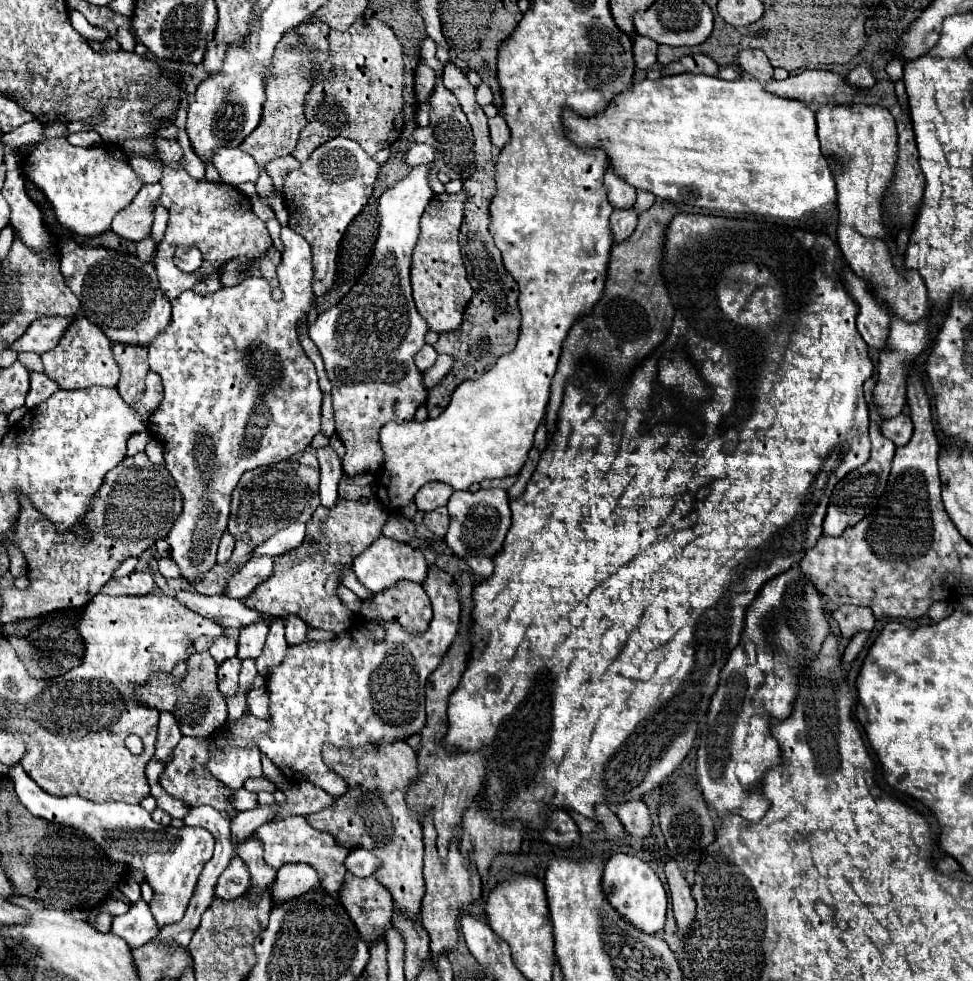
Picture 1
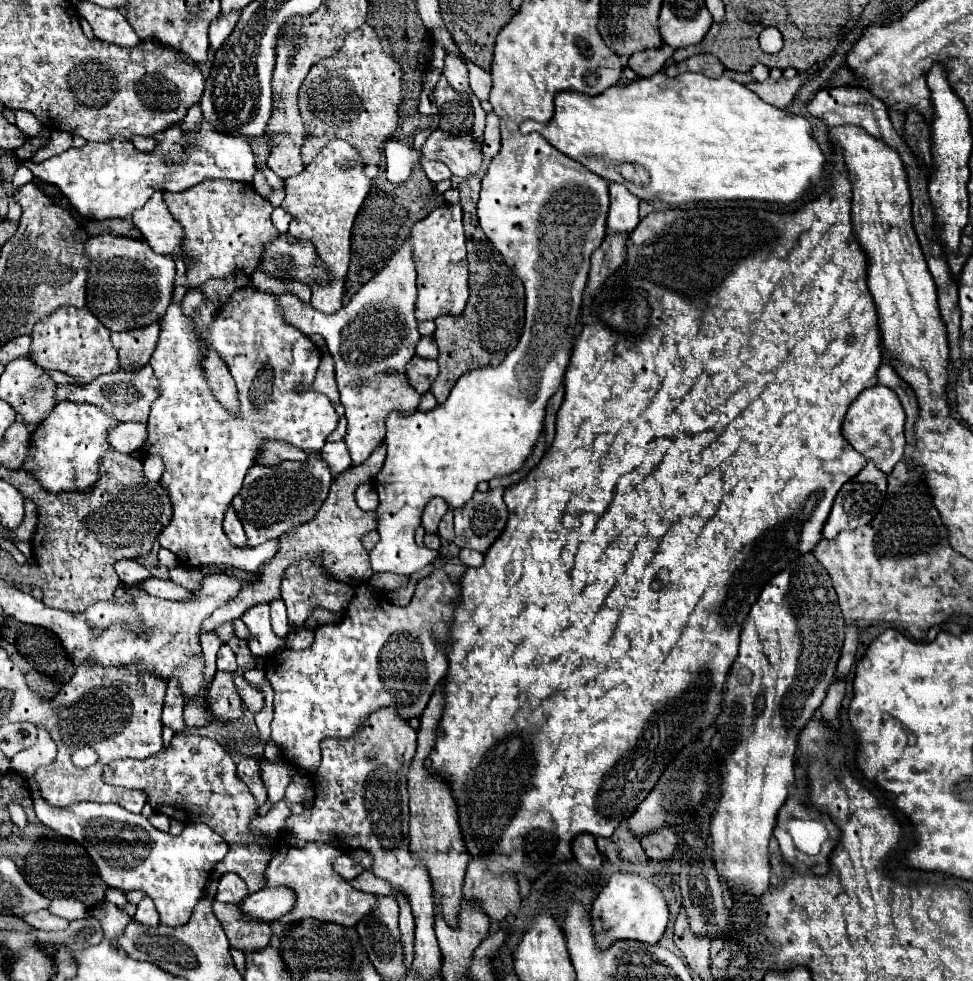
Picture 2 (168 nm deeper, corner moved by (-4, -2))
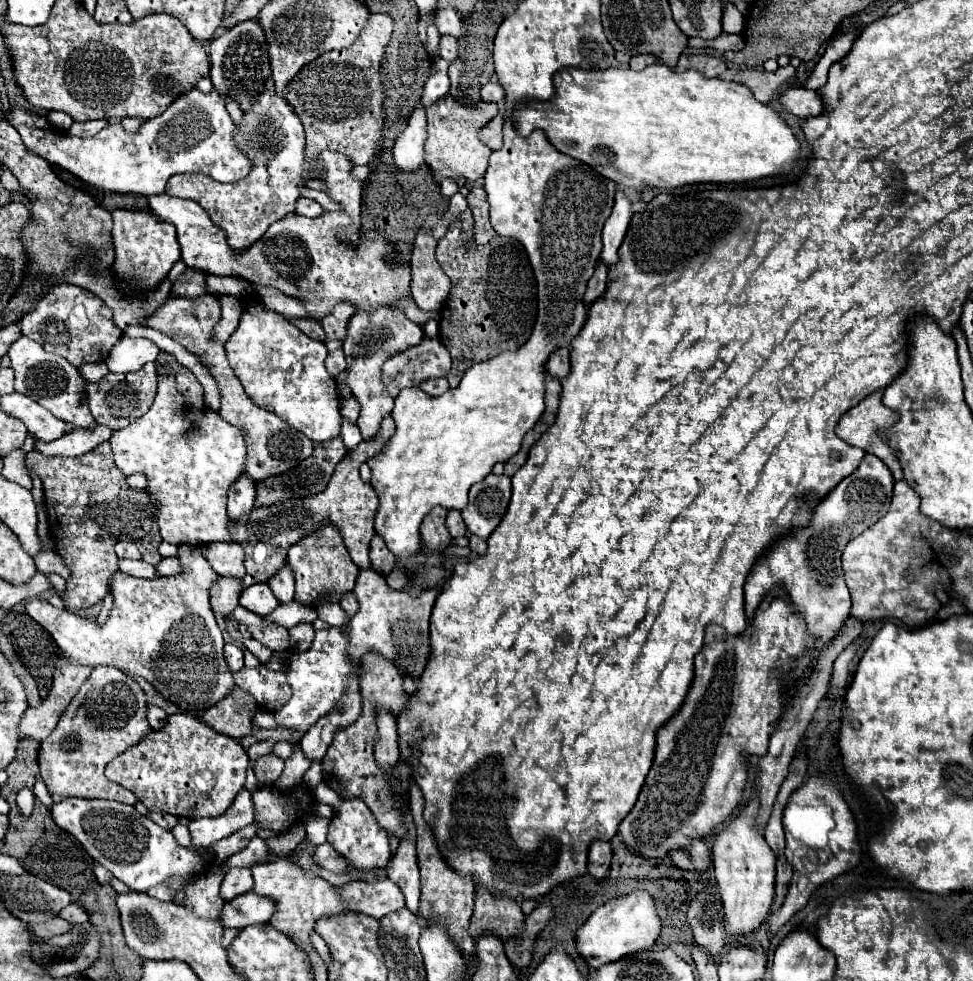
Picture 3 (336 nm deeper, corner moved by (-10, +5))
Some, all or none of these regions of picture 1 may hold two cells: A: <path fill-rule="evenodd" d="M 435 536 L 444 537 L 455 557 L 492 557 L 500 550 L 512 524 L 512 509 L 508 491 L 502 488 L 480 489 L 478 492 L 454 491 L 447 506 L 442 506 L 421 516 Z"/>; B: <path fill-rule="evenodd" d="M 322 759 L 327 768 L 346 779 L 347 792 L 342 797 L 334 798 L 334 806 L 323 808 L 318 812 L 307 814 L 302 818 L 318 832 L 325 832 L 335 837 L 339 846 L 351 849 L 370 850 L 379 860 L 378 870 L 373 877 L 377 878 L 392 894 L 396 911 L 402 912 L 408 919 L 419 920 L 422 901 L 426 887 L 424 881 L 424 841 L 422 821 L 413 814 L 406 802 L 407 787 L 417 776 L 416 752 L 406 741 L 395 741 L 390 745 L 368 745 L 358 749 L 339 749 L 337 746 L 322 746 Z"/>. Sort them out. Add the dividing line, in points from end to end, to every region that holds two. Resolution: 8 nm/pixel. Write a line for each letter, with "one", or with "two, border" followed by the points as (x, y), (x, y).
A: two, border (446, 506), (449, 525), (444, 536)
B: one

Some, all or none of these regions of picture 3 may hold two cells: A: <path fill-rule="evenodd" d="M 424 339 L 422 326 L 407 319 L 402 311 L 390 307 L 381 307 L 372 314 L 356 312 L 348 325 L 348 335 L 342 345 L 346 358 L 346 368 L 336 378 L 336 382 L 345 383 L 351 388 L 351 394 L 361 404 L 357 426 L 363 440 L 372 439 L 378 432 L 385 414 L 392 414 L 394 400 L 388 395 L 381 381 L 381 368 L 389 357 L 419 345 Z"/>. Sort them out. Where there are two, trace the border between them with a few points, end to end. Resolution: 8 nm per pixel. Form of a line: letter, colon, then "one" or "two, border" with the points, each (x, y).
A: one

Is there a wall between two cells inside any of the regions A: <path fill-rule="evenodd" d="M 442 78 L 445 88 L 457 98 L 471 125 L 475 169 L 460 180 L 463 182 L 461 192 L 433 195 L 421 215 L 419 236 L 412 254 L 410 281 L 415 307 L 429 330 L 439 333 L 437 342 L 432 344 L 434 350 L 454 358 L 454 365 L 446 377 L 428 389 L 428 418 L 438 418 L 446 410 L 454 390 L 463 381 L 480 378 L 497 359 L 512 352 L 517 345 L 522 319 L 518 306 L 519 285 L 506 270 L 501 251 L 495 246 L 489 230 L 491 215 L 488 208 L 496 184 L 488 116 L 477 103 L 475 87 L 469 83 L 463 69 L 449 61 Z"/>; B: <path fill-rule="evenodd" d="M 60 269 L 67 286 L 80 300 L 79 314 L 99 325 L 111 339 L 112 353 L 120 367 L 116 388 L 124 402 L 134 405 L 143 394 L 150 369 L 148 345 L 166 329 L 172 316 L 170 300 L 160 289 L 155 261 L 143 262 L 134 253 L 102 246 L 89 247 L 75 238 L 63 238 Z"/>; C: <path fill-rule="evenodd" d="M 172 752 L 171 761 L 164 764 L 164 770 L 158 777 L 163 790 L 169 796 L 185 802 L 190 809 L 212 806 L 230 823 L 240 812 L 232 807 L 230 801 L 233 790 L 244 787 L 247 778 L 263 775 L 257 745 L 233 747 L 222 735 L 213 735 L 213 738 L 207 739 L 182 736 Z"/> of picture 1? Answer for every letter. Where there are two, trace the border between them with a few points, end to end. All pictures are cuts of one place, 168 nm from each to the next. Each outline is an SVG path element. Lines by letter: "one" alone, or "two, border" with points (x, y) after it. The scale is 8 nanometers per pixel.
A: two, border (463, 191), (466, 200), (457, 238), (472, 293), (458, 327), (439, 333)
B: two, border (111, 341), (118, 341), (121, 344), (147, 346)
C: two, border (213, 738), (211, 756), (206, 761), (205, 767), (213, 776), (232, 790)

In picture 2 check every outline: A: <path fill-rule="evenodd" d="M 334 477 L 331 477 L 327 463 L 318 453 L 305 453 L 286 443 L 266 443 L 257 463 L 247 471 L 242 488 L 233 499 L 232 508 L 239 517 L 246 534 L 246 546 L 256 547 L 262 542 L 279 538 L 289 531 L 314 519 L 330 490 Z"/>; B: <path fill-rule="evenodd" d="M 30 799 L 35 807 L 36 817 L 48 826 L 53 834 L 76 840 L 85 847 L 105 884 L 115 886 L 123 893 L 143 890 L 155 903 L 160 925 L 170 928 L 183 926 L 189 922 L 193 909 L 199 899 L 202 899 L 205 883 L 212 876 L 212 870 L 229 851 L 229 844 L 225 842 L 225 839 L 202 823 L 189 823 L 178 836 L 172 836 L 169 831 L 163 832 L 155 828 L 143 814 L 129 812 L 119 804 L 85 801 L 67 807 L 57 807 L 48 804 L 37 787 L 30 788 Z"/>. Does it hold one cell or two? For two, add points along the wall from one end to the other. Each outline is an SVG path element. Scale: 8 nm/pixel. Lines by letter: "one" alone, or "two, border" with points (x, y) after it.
A: two, border (309, 454), (304, 460), (284, 459), (274, 464), (257, 463)
B: one

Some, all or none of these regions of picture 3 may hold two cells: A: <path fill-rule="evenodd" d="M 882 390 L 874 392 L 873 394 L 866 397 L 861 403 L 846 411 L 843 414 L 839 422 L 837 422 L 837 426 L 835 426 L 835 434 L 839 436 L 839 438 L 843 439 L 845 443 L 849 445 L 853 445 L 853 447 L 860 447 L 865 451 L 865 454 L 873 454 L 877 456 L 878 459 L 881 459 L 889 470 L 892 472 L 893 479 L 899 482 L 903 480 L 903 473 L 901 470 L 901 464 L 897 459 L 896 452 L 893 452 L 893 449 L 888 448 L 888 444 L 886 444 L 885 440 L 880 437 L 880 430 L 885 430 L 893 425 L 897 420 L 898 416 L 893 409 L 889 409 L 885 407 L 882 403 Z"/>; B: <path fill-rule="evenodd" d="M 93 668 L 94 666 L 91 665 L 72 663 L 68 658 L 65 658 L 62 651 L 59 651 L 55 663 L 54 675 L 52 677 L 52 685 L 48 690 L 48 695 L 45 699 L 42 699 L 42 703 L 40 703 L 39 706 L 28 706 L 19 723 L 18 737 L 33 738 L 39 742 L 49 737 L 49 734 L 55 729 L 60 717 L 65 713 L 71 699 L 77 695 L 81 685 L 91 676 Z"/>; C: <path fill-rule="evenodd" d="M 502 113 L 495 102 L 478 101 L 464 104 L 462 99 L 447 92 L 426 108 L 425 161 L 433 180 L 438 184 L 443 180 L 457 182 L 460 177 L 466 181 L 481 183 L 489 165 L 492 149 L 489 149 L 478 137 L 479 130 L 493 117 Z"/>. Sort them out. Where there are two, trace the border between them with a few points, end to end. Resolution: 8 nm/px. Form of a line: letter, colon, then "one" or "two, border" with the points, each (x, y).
A: one
B: one
C: one

